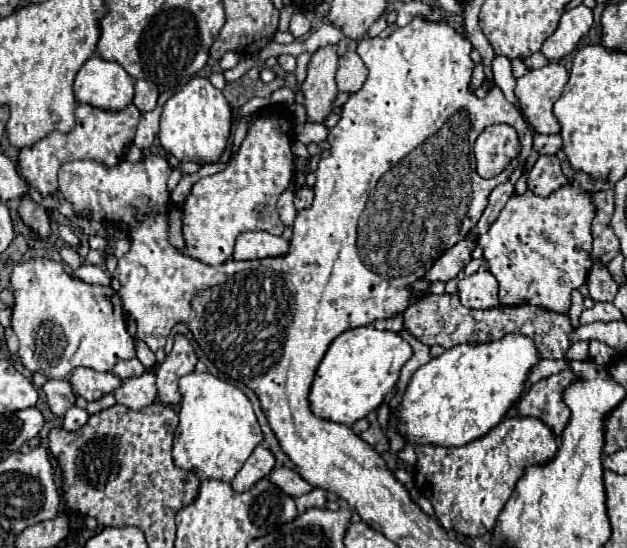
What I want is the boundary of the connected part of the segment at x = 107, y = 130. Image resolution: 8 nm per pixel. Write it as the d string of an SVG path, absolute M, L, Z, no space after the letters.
M79 104L75 110L75 128L69 134L53 132L41 142L37 142L33 148L23 148L19 152L17 168L19 168L21 180L25 180L29 188L37 190L43 198L47 198L59 192L57 172L65 162L97 160L105 166L117 166L125 156L125 148L129 146L129 142L133 142L139 118L141 118L141 112L133 104L121 112L105 112L89 104Z

